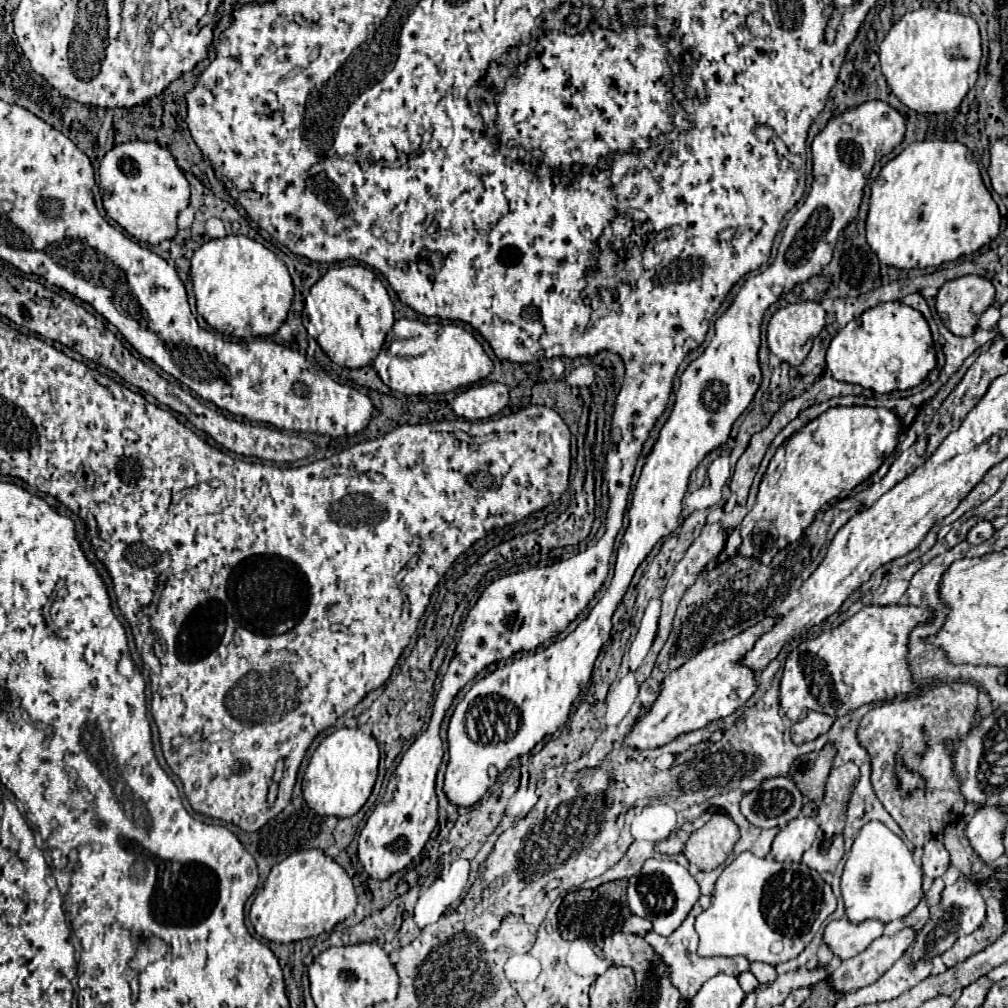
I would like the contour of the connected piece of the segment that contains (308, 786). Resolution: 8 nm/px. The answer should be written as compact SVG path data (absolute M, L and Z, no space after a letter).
M336 729L326 735L314 749L302 779L302 795L310 809L318 815L350 817L368 801L378 777L378 745L372 735L360 729Z

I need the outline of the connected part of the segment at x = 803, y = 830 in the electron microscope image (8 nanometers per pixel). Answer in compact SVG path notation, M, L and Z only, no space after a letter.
M798 815L796 819L792 819L776 835L776 839L772 843L774 859L786 861L786 863L798 863L802 859L804 851L808 851L808 847L812 847L816 831L818 831L816 819L806 817L806 815Z

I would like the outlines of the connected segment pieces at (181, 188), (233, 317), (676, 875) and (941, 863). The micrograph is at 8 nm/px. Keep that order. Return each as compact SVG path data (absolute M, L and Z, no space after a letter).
M154 141L116 145L100 163L100 195L106 215L136 241L158 245L176 235L176 217L188 207L190 185L168 149Z
M228 235L204 243L192 257L196 309L210 327L234 337L274 335L286 321L294 287L286 265L264 245L244 235Z
M648 859L638 877L628 881L628 907L634 915L648 919L654 925L654 931L668 937L672 935L694 903L700 897L700 887L694 877L688 873L686 867L678 865L676 861L662 861L662 859Z
M932 839L924 845L924 855L922 855L922 871L926 877L940 877L948 869L948 851L938 839Z

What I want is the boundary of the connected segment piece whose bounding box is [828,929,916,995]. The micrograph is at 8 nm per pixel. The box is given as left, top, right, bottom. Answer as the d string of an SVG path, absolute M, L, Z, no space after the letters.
M902 929L892 937L876 939L866 951L842 961L842 965L828 977L832 989L846 995L872 985L902 957L914 937L916 933L912 929Z

